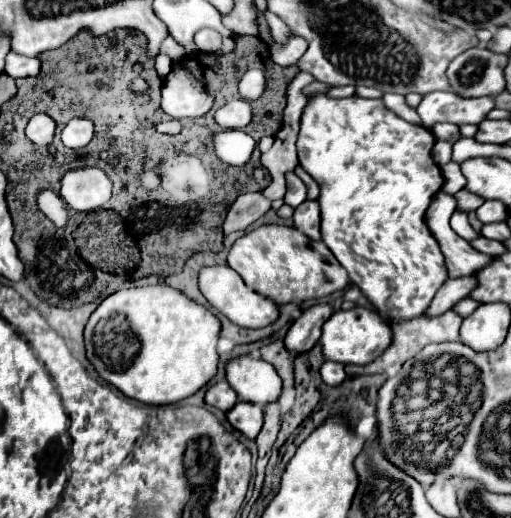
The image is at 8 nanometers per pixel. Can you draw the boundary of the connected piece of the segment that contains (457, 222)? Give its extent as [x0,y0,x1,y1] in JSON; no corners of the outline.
[451,212,479,238]

